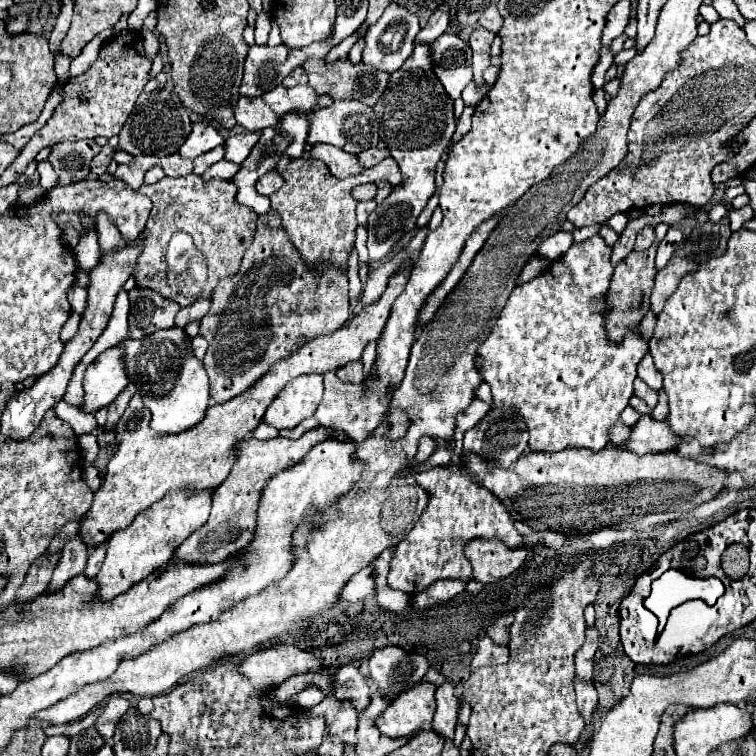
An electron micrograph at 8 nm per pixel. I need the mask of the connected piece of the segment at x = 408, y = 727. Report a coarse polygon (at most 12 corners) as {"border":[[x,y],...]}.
{"border":[[436,684],[402,692],[376,720],[388,738],[428,728]]}

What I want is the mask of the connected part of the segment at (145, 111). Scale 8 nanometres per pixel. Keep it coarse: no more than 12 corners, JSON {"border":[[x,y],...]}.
{"border":[[174,92],[140,94],[120,148],[168,156],[190,134]]}

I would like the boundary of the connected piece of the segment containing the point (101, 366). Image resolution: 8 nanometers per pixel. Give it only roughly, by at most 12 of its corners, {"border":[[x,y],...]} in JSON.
{"border":[[120,348],[84,376],[82,412],[108,406],[130,384]]}

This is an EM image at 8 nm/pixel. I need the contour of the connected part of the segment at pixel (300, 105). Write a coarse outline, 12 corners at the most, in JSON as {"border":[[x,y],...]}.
{"border":[[308,84],[278,86],[262,98],[278,116],[312,116],[318,94]]}

